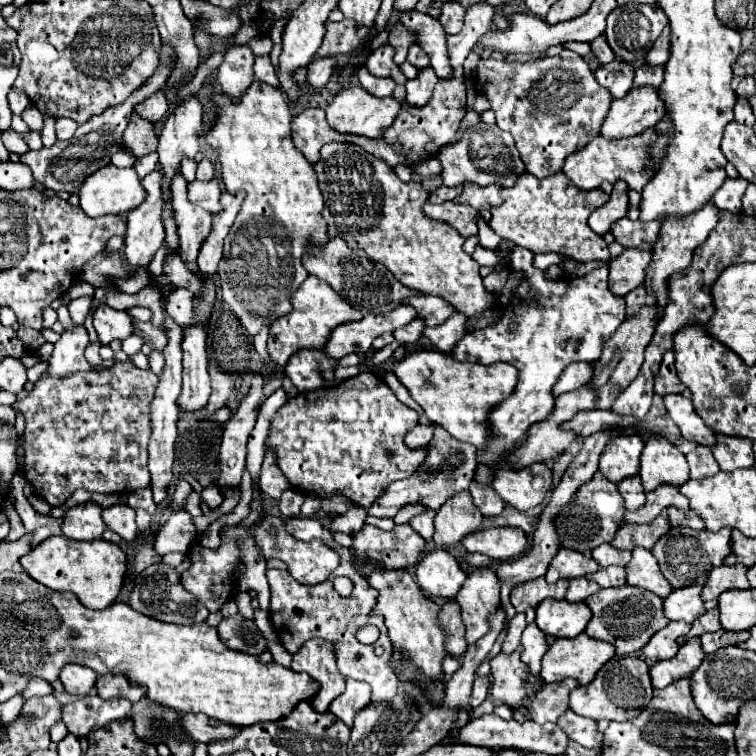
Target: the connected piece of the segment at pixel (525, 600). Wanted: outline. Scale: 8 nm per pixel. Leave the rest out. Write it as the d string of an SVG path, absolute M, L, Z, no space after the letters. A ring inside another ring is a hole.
M536 578L532 582L520 584L512 590L510 602L516 608L516 612L526 612L528 608L536 608L544 598L556 598L564 600L568 590L568 580L560 580L556 584L548 584L544 578Z

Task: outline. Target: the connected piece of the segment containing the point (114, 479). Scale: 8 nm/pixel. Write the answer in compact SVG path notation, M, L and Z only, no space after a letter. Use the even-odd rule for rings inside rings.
M130 360L126 364L116 362L112 368L106 368L106 370L100 370L100 372L88 370L88 372L82 372L82 374L68 374L66 378L54 378L48 372L42 372L42 376L36 380L32 392L24 400L18 400L12 406L14 412L20 412L24 416L24 422L26 422L26 426L24 426L24 454L26 454L24 466L26 466L26 478L32 484L34 492L38 496L42 496L48 504L62 506L74 494L74 490L78 490L78 488L84 488L84 490L90 490L90 492L102 492L102 494L112 494L112 492L128 494L128 492L134 492L138 488L150 486L146 446L148 446L148 440L150 440L150 400L154 396L156 384L158 384L158 376L152 370L140 370Z

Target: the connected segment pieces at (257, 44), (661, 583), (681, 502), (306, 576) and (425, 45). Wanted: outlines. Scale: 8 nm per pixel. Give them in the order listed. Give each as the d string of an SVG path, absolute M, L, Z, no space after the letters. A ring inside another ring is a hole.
M262 34L262 36L252 38L252 40L248 42L248 46L252 48L252 52L254 52L256 56L268 56L274 44L272 44L272 40L270 40L268 34Z
M634 548L632 560L626 564L626 580L630 586L640 586L660 598L666 598L672 592L672 586L662 576L656 558L646 548Z
M658 486L654 492L646 494L646 504L638 512L624 512L622 522L634 522L634 524L648 524L652 522L662 510L666 508L678 508L678 510L688 510L688 498L680 494L678 488L674 486Z
M272 518L272 524L262 524L258 526L256 530L256 544L262 548L264 556L266 558L278 558L282 560L286 566L288 566L288 572L300 582L300 584L306 584L306 586L314 586L314 584L320 584L324 580L328 580L328 576L336 570L336 566L340 564L340 556L330 548L326 546L324 542L318 542L318 540L310 540L310 542L300 542L296 538L292 538L284 524L282 518ZM268 528L274 528L276 534L270 536Z
M410 10L408 14L402 14L400 22L418 34L418 46L430 56L430 64L436 70L438 78L450 78L452 68L448 60L448 50L446 50L446 32L442 24L428 14L422 14L418 10Z

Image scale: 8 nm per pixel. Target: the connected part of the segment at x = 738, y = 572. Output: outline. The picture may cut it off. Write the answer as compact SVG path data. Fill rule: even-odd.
M724 564L724 566L714 568L708 576L708 582L702 588L702 600L718 598L726 590L734 590L734 588L746 590L746 588L750 588L746 572L748 572L748 568L742 566L742 564L736 564L736 566Z

